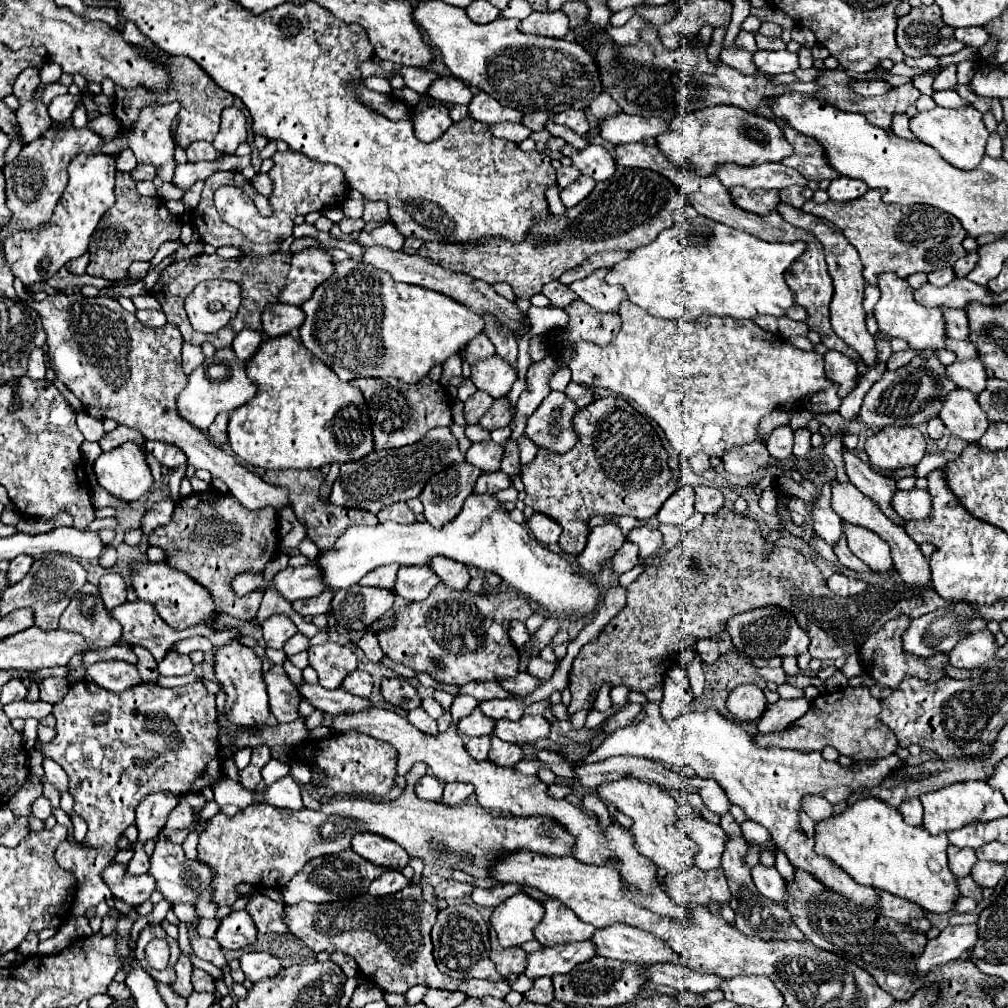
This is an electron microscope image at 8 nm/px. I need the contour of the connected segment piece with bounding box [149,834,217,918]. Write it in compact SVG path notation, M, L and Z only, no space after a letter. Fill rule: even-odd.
M161 834L155 838L155 850L153 850L149 862L151 862L149 876L155 880L157 890L163 894L163 898L167 902L171 902L171 904L191 902L197 906L197 914L201 918L215 918L217 906L211 902L213 872L207 864L199 864L197 860L187 860L183 854L183 848L179 844L173 844L169 838L165 838Z

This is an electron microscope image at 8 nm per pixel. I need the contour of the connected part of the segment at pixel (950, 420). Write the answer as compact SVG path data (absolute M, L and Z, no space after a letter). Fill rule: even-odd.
M957 388L949 392L947 398L943 398L939 418L943 418L943 424L953 434L967 442L979 440L989 426L985 412L977 404L977 396L963 388Z

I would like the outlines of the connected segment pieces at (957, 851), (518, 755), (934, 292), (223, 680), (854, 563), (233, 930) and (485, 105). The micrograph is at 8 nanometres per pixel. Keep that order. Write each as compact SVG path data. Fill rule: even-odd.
M953 844L947 848L947 856L949 856L949 868L951 868L951 872L957 878L969 876L973 864L977 862L975 850L971 850L971 848L957 848Z
M493 738L489 760L497 766L515 766L523 758L523 752L511 752L511 746L499 746L499 738Z
M955 278L943 288L935 288L927 282L919 290L915 290L915 300L919 300L921 306L931 306L931 308L945 306L945 308L965 310L967 304L971 304L971 302L979 302L979 304L987 304L987 306L999 306L999 302L995 302L991 298L987 286L975 284L967 278Z
M237 638L215 652L215 676L227 694L225 702L225 716L231 724L237 726L261 726L269 718L269 704L267 704L267 690L263 682L261 660L255 656L251 648L245 648L237 642Z
M843 532L838 543L835 544L833 552L835 552L835 556L839 558L839 562L841 562L845 568L849 568L849 570L853 570L853 572L859 572L859 574L869 574L869 576L875 574L867 564L863 564L857 556L851 554L851 550L848 548L845 534Z
M239 910L239 912L227 914L219 922L215 938L221 944L221 948L225 948L225 950L239 950L239 948L251 946L257 940L257 928L255 928L251 916L247 916L247 912L243 912L243 910Z
M477 92L469 102L469 116L483 124L497 124L497 122L521 122L521 112L515 108L501 106L493 96L487 92Z

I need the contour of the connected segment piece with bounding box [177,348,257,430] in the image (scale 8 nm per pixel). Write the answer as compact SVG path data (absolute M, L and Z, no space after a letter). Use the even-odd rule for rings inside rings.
M221 348L213 354L213 362L203 362L193 370L187 388L177 398L177 410L187 422L195 424L199 430L207 430L219 412L233 412L251 400L255 392L257 386L247 378L245 364L237 360L231 348Z

